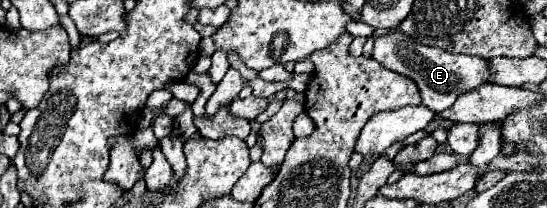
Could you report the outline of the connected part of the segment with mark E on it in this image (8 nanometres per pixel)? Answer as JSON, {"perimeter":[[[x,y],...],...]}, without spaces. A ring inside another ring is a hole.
{"perimeter":[[[401,31],[393,33],[393,35],[385,35],[375,39],[375,49],[373,49],[373,57],[387,69],[407,75],[411,77],[415,83],[419,83],[419,91],[423,95],[423,103],[433,111],[433,113],[441,113],[445,109],[449,109],[457,97],[465,91],[477,89],[483,83],[491,81],[491,59],[483,59],[477,55],[459,55],[459,53],[447,53],[441,51],[437,47],[427,47],[427,45],[419,45],[415,43],[411,37],[403,35]]]}

